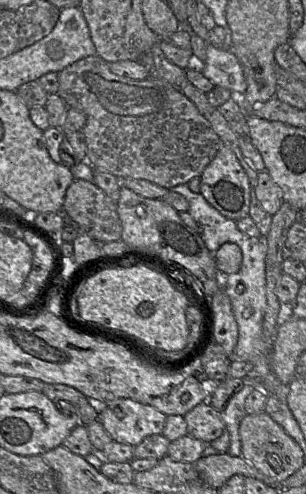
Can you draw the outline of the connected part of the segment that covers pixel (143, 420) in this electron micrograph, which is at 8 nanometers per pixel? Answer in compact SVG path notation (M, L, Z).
M118 399L98 415L112 441L131 446L137 446L150 435L162 434L166 419L154 407L131 399Z

